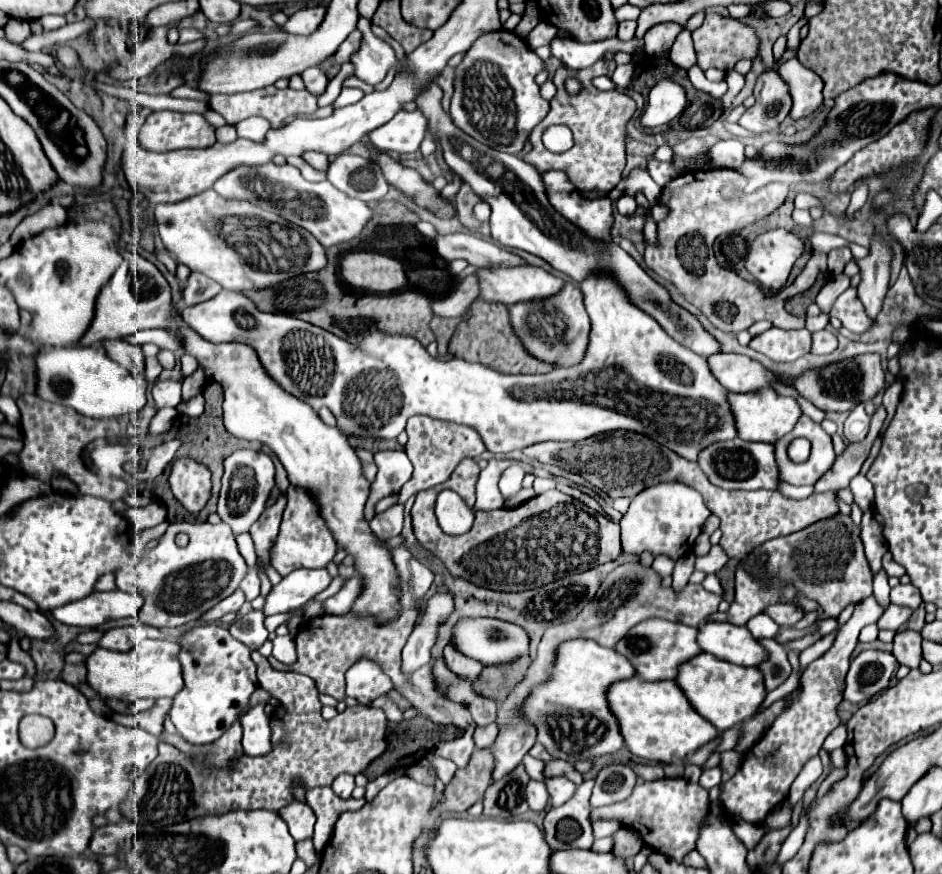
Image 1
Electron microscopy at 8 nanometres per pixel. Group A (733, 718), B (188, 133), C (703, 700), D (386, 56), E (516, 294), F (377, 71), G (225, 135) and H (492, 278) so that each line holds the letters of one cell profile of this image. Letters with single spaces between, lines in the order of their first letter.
A C
B
D F
E H
G

